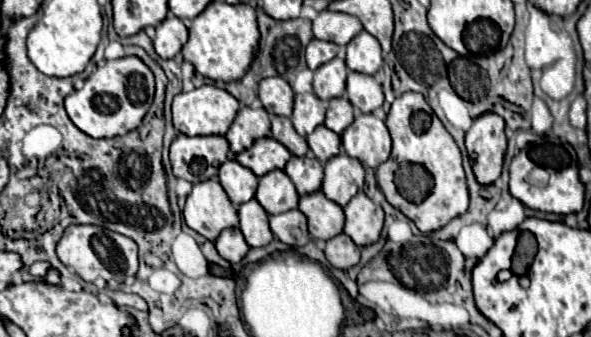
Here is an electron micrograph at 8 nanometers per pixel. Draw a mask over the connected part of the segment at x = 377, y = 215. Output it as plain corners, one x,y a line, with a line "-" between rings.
359,190
351,202
343,208
345,212
345,234
357,244
367,246
379,240
381,228
383,228
383,210
381,206
373,204
371,198

